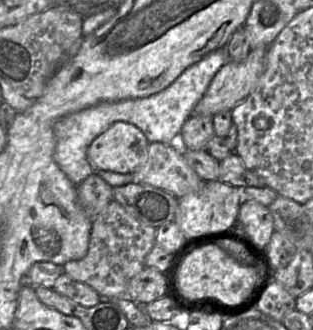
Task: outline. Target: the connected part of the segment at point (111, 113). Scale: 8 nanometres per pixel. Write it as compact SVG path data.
M227 44L185 69L177 79L164 90L146 98L128 99L117 102L103 102L59 119L54 125L54 159L68 179L80 184L94 173L87 157L92 141L113 123L127 122L138 127L149 143L173 144L177 142L184 121L193 113L194 106L201 100L219 69L229 60Z

